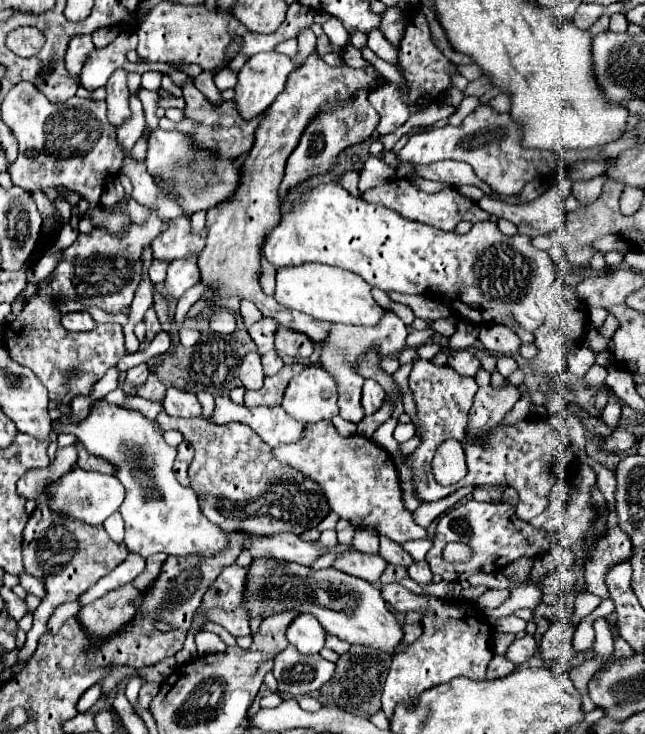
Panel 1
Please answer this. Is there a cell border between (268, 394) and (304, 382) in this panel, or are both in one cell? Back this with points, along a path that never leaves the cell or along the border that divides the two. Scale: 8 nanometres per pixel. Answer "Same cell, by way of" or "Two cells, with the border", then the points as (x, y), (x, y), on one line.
Two cells, with the border (282, 406), (283, 397), (291, 379), (306, 368), (307, 363)

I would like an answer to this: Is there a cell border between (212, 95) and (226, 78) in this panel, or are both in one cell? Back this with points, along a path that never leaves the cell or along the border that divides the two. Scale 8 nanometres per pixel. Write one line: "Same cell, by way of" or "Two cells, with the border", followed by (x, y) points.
Two cells, with the border (220, 68), (220, 71), (215, 75), (214, 78), (214, 82), (216, 83), (216, 86), (219, 88), (220, 92)

